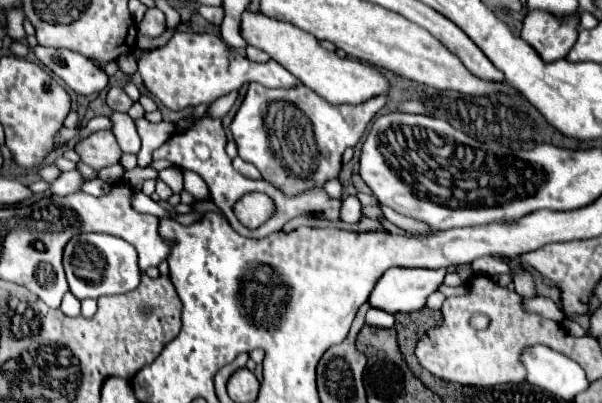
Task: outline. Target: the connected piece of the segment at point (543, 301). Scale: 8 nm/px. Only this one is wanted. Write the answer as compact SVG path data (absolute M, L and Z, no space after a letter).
M536 295L536 297L522 297L522 305L524 305L524 309L528 309L530 313L536 313L540 317L548 317L548 319L552 319L556 323L564 321L564 315L562 315L558 303L554 303L548 297L540 297L540 295Z

